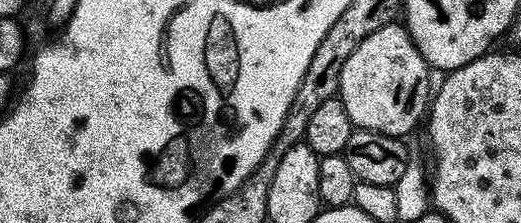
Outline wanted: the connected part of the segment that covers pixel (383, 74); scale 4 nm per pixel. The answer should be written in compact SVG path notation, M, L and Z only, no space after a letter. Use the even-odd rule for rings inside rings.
M392 22L375 30L369 37L363 38L347 58L347 62L344 62L339 99L343 102L347 118L351 118L354 129L405 138L420 120L422 123L426 119L427 109L431 103L429 75L431 75L429 63L423 58L423 54L419 54L408 28L404 23Z

